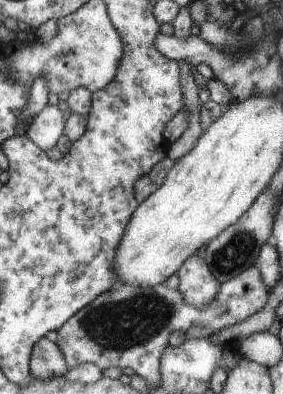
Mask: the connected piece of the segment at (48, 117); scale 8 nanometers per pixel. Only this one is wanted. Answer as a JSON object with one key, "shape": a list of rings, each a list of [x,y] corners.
{"shape":[[[48,104],[31,120],[25,135],[44,151],[52,148],[64,132],[62,111],[59,106]]]}

